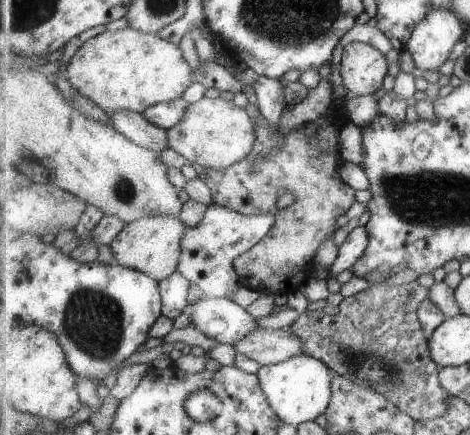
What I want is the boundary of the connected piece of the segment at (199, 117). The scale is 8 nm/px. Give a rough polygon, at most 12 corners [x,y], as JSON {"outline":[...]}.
{"outline":[[222,96],[189,105],[169,148],[194,167],[251,154],[256,126]]}

